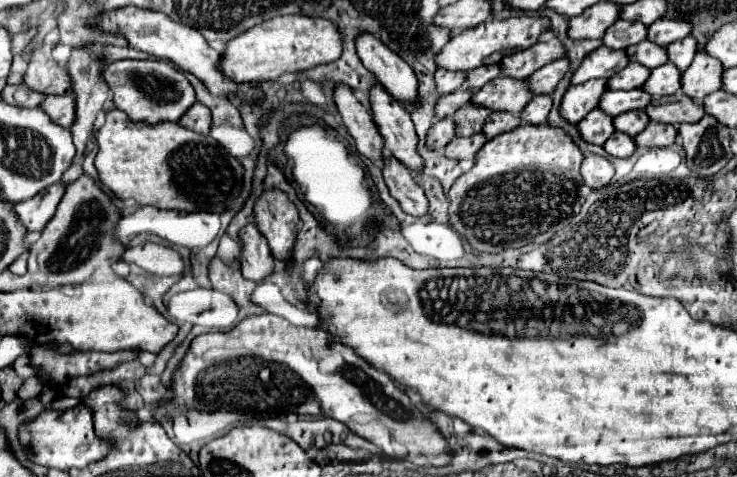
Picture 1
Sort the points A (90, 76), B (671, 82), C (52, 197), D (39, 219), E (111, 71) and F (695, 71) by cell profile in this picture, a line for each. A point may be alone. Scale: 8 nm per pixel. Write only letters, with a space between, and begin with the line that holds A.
A
B
C D
E
F

